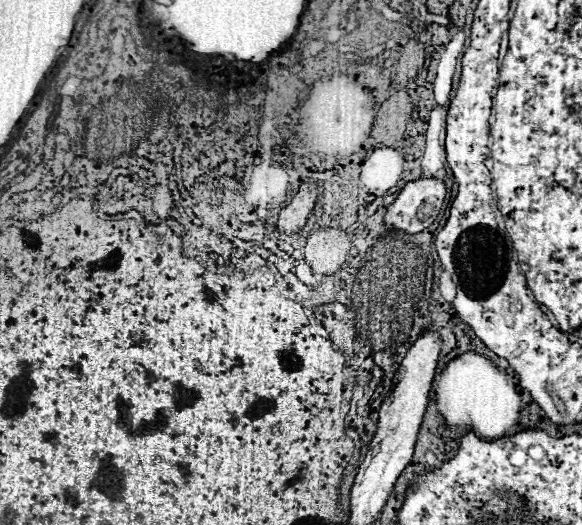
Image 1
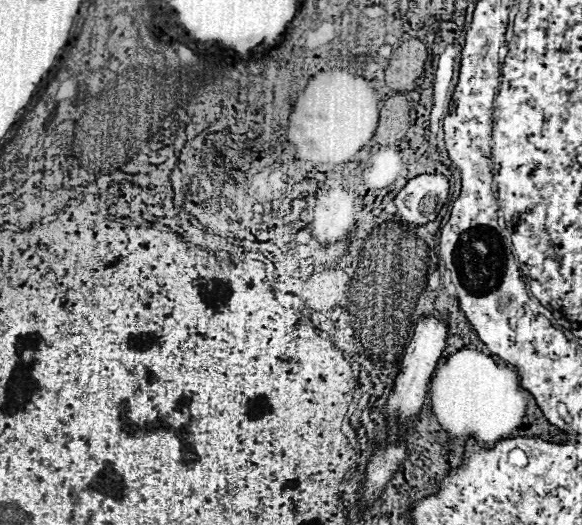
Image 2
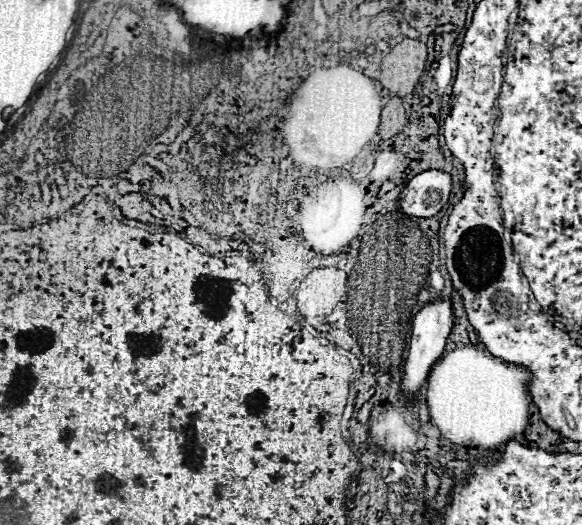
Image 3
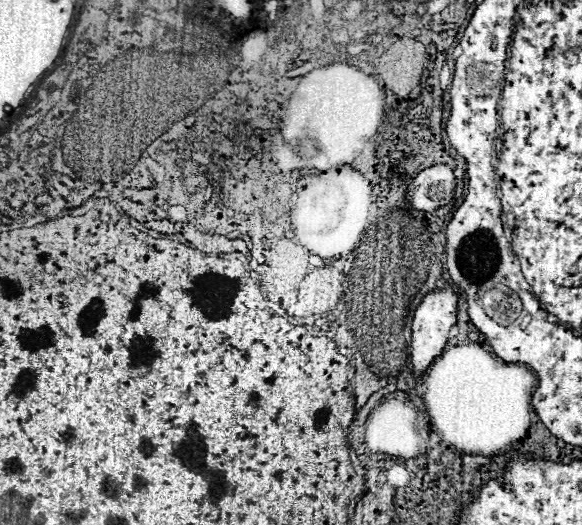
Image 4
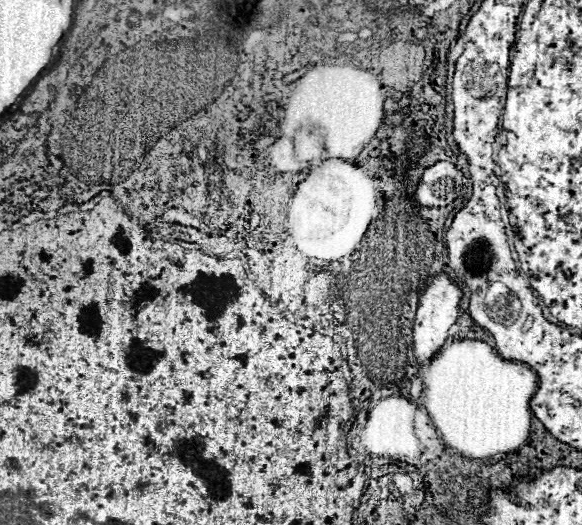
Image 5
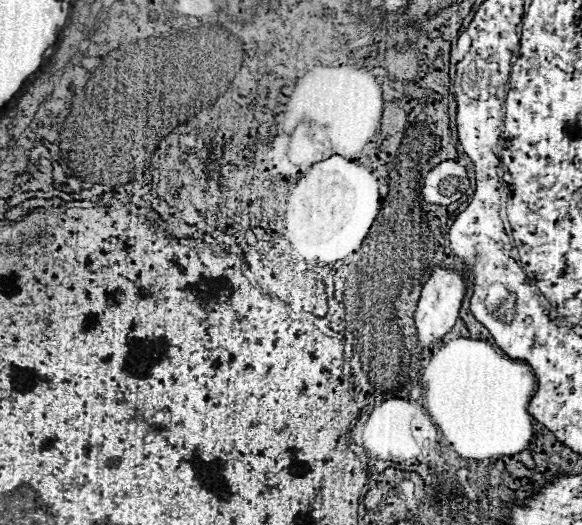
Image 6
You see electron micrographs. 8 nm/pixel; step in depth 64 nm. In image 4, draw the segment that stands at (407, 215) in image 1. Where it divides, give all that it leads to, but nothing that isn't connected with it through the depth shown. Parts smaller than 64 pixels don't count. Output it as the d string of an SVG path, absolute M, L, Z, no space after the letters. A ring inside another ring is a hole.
M436 164L422 170L408 188L408 202L414 210L432 212L440 206L446 206L456 192L456 176L450 166Z

